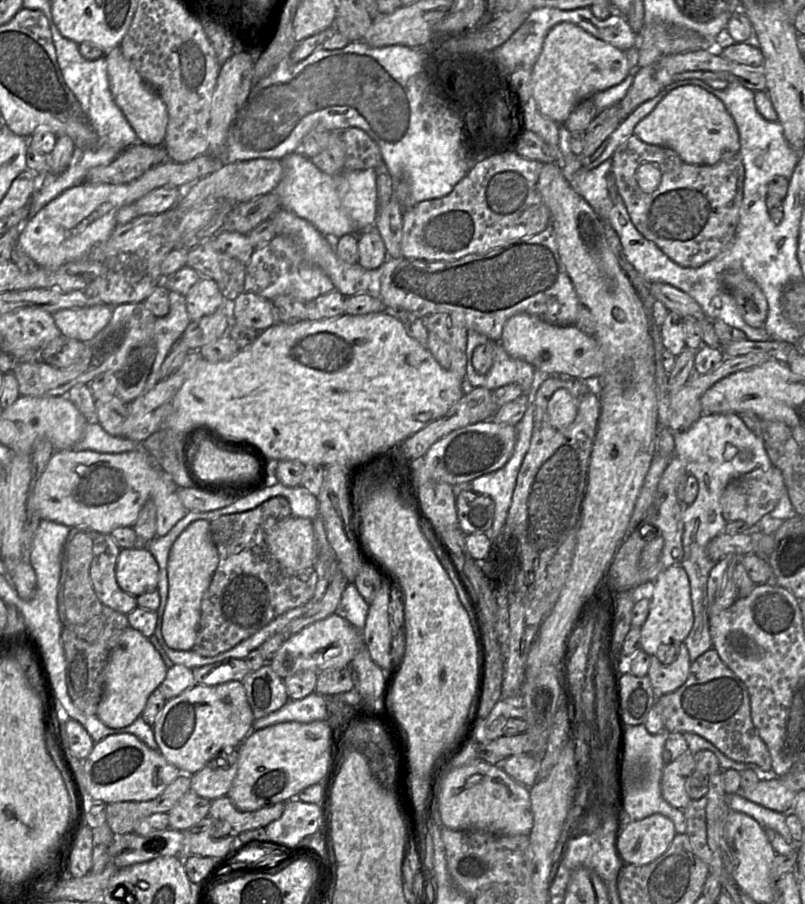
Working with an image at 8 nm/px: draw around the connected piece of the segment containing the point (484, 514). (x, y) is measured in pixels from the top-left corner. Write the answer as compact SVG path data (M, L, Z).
M464 490L456 496L456 510L459 527L466 535L491 530L495 503L489 496Z

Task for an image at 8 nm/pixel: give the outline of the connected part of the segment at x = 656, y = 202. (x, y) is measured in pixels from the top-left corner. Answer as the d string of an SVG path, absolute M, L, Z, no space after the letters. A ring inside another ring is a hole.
M632 134L613 152L612 173L617 191L635 228L676 264L697 268L718 256L733 241L740 218L744 196L745 167L739 152L725 153L714 165L692 165L684 162L674 151L657 145L646 144ZM644 162L652 163L661 172L661 181L652 192L643 192L635 173Z

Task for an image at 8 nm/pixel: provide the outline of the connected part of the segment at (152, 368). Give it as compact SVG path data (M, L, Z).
M169 291L168 298L169 311L167 315L156 318L150 336L143 344L130 352L124 365L116 373L117 387L115 395L125 404L129 405L135 399L153 389L160 381L159 372L162 363L191 323L186 309L185 297L176 292Z

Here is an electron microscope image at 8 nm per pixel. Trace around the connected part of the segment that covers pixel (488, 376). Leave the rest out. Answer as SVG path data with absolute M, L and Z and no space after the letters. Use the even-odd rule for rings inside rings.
M473 330L467 331L466 345L466 387L483 387L494 391L507 384L517 384L523 393L532 394L537 386L537 372L529 363L511 357L501 343L496 345L493 365L488 373L478 374L472 365L472 355L475 348L484 344L488 338Z

